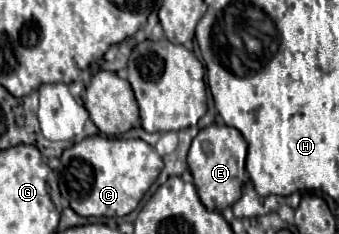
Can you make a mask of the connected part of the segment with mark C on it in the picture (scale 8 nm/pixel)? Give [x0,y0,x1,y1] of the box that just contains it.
[60,136,164,216]

